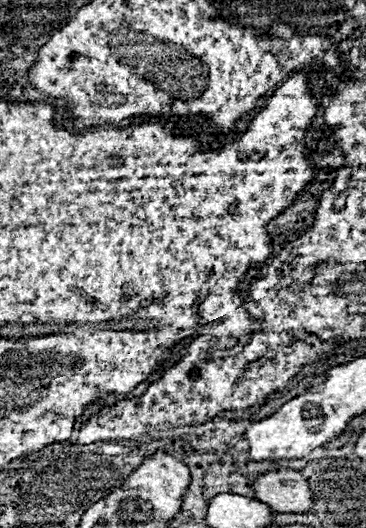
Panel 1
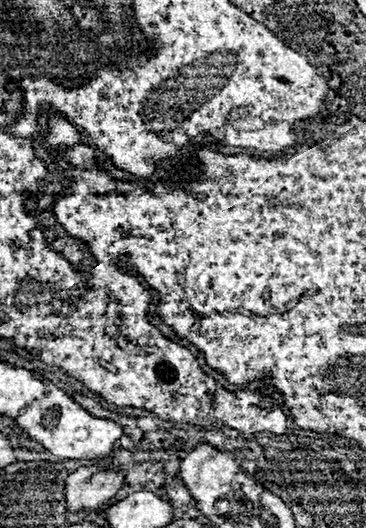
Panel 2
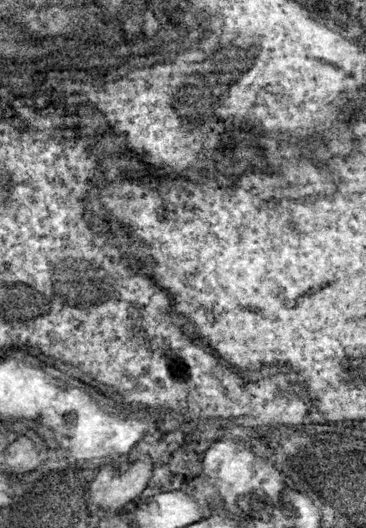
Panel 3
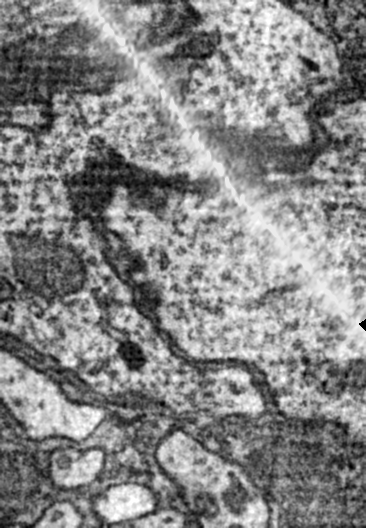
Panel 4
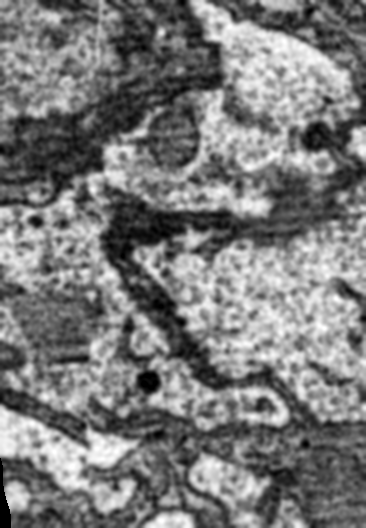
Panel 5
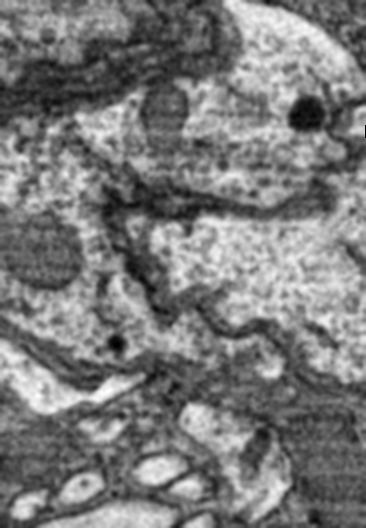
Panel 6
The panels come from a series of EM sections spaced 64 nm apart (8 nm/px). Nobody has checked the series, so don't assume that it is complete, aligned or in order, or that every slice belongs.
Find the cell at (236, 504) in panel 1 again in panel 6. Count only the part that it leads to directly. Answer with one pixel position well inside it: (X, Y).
(159, 470)

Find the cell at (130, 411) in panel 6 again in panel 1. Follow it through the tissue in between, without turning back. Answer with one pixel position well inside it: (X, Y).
(282, 490)

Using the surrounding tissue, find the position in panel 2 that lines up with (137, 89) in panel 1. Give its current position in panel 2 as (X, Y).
(210, 111)

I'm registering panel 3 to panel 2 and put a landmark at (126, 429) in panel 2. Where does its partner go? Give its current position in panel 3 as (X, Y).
(144, 431)

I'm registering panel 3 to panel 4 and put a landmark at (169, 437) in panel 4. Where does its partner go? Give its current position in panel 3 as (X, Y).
(217, 441)

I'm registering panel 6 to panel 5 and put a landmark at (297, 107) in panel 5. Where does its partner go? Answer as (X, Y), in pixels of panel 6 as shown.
(289, 84)

